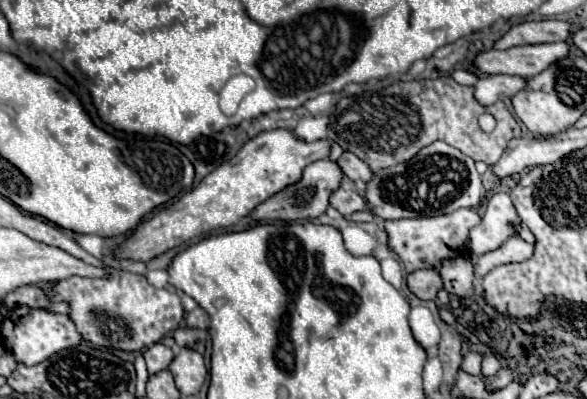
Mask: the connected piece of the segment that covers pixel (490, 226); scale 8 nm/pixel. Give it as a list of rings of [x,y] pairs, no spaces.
[[[493,193],[487,201],[487,209],[481,223],[473,227],[469,233],[469,243],[471,243],[467,247],[469,255],[483,255],[503,245],[515,233],[511,225],[517,221],[519,217],[515,213],[509,195]]]

